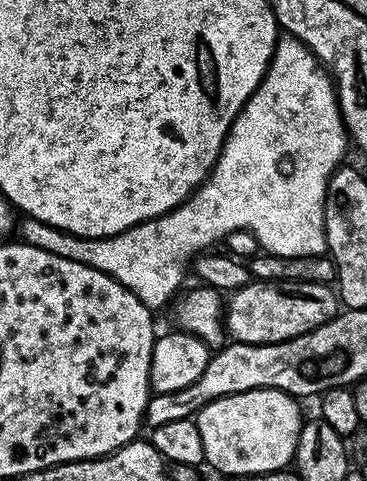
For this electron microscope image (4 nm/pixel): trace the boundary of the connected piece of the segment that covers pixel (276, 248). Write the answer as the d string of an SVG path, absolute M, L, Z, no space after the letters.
M284 34L276 41L272 61L262 82L254 94L250 94L238 118L234 118L211 174L184 203L166 214L135 224L116 236L99 238L73 236L41 220L24 218L18 224L19 239L30 246L38 246L38 250L58 254L58 258L70 258L94 270L102 270L102 274L126 286L126 290L136 295L146 307L159 310L167 306L176 291L181 291L184 263L188 259L189 263L197 254L216 246L219 240L220 243L227 241L234 230L246 230L254 234L261 249L273 256L298 258L325 255L328 243L324 229L324 199L328 179L341 167L343 160L340 159L347 148L350 148L350 137L348 129L344 127L331 75L305 44Z

